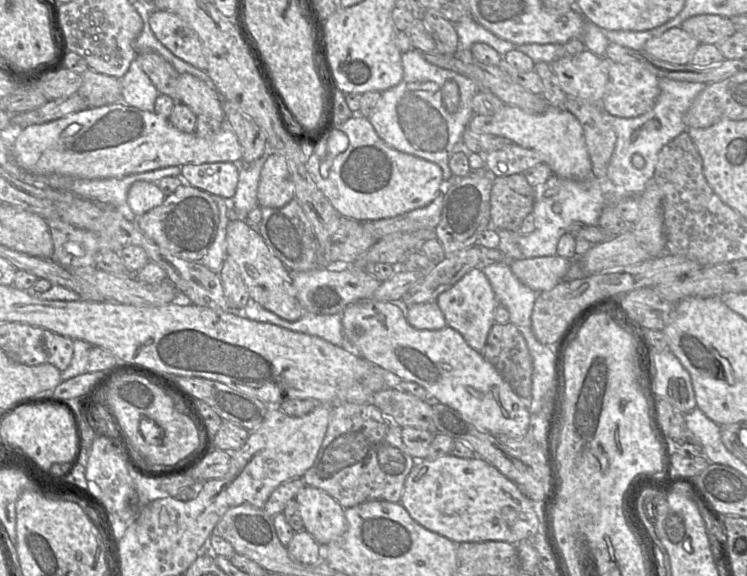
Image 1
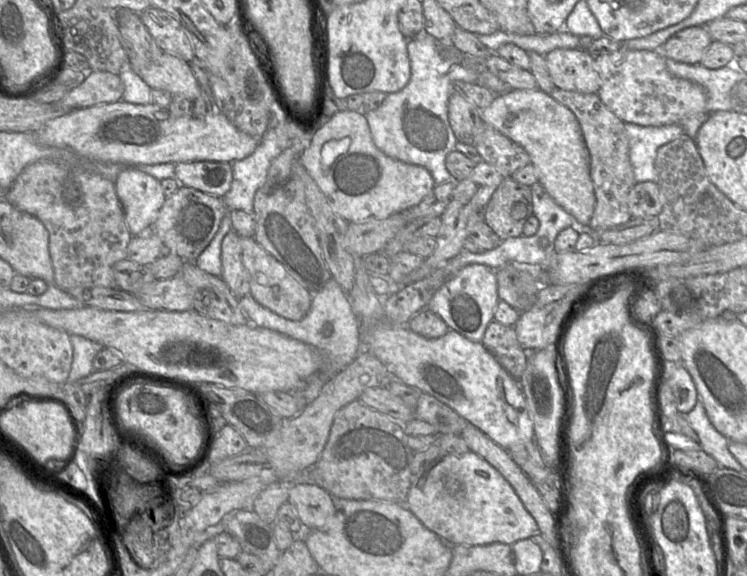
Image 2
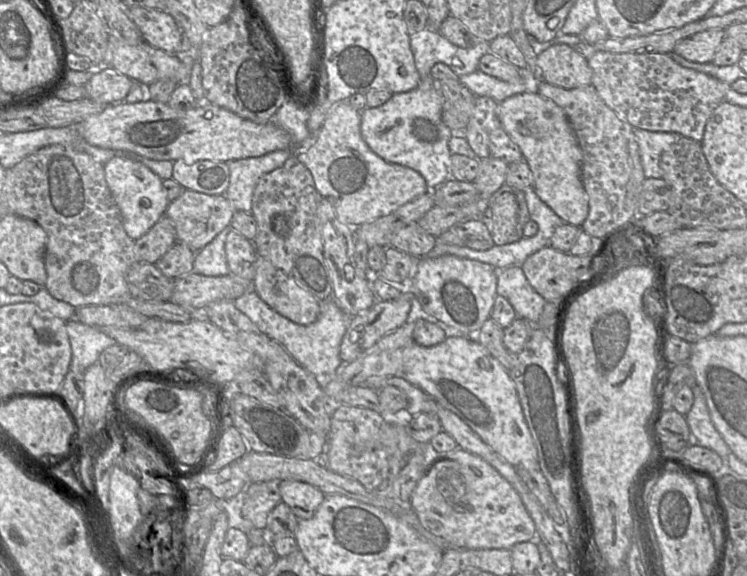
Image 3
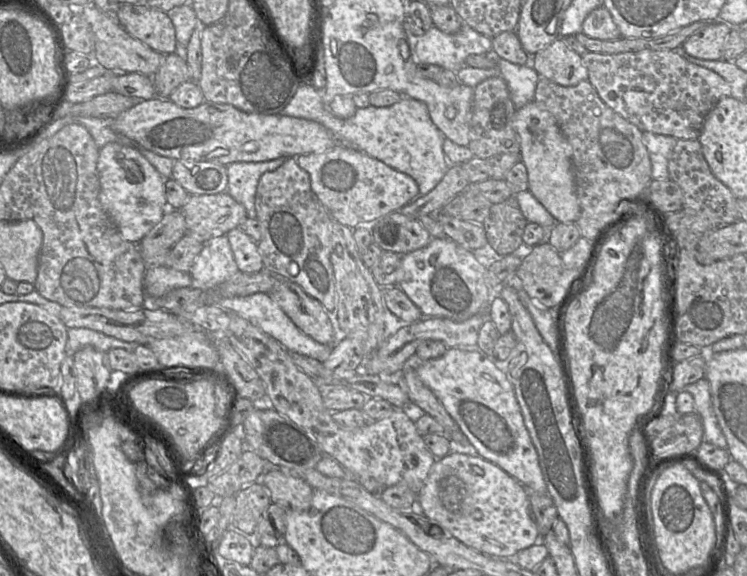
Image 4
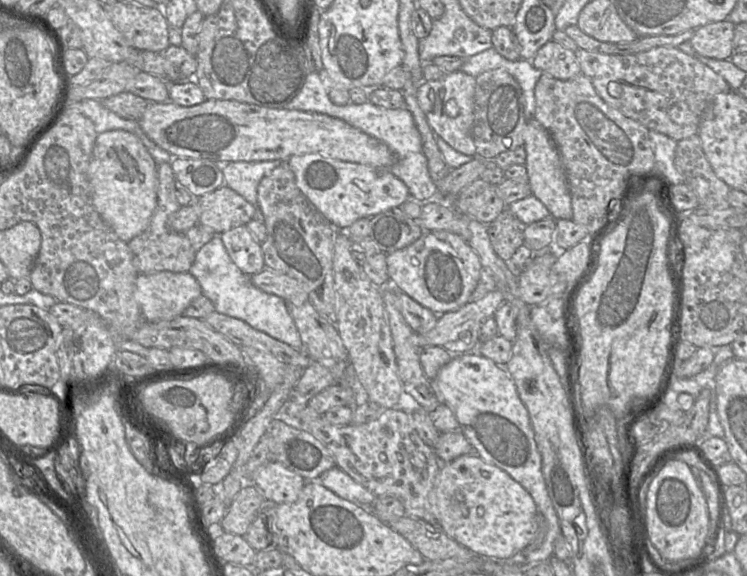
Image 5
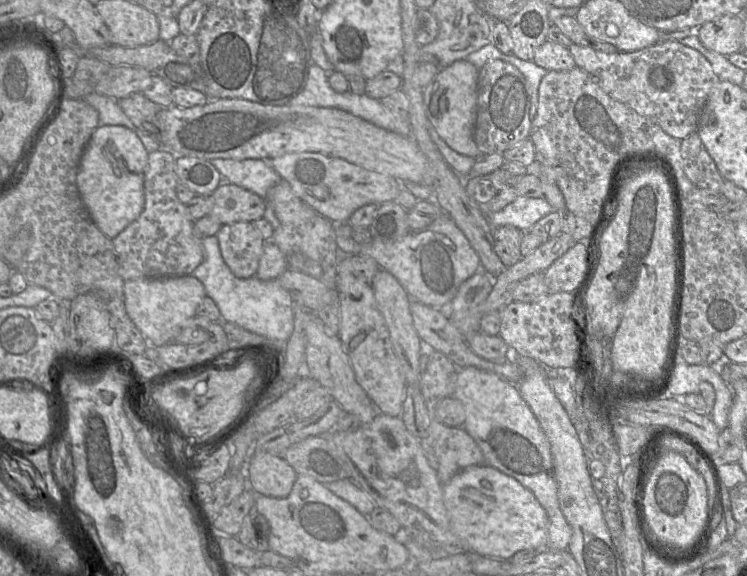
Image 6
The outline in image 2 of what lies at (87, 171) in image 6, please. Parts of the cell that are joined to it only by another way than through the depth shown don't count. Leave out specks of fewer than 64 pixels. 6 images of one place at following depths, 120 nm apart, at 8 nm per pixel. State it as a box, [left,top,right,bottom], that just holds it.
[114,168,166,236]

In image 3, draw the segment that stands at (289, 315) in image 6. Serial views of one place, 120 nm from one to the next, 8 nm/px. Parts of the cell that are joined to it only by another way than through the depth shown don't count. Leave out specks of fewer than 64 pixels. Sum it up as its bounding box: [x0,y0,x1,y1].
[193,227,350,379]

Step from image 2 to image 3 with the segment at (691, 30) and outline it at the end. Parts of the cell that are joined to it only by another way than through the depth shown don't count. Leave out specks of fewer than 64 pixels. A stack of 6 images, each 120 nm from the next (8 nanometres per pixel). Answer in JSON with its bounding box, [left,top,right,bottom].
[673,29,726,63]

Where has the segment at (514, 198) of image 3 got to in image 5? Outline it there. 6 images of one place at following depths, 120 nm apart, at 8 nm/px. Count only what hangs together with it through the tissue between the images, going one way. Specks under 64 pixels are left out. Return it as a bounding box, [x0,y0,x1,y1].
[487,208,526,261]

